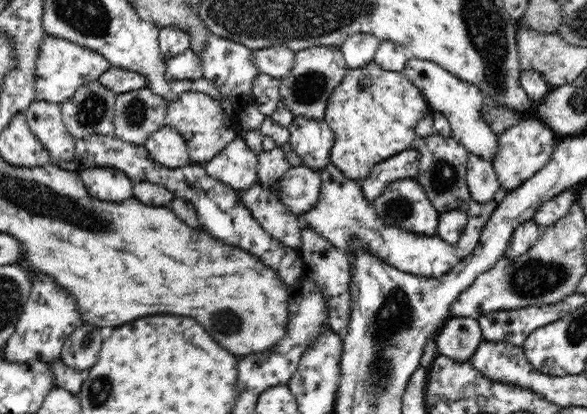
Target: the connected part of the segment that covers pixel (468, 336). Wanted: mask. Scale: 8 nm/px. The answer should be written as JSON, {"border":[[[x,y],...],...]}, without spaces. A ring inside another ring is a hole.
{"border":[[[449,317],[435,337],[437,353],[460,363],[469,362],[473,351],[484,340],[477,319]]]}

